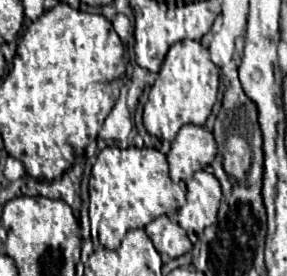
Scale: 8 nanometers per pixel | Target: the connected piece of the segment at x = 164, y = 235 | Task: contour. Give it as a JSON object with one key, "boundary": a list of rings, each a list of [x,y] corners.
{"boundary":[[[160,216],[146,226],[146,234],[150,236],[154,248],[160,254],[168,254],[170,258],[178,258],[192,248],[186,232],[172,222],[168,216]]]}

